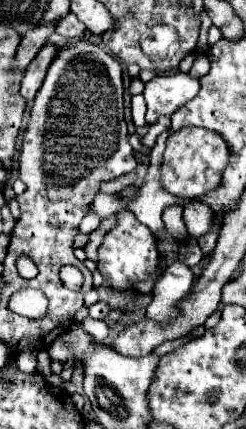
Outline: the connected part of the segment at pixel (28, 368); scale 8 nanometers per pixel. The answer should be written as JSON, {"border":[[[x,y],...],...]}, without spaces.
{"border":[[[26,351],[26,353],[20,353],[18,359],[18,369],[22,373],[36,373],[36,351]]]}

